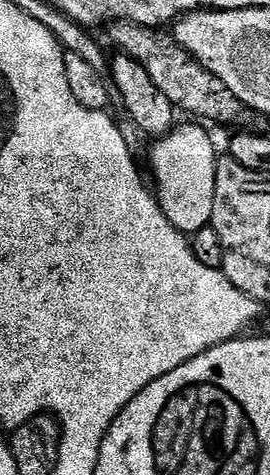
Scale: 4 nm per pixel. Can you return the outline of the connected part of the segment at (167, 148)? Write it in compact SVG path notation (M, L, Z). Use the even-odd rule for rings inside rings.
M189 121L186 127L174 126L172 131L160 136L149 151L149 167L157 182L157 203L167 221L171 221L175 229L186 233L210 226L215 205L215 173L219 152L213 148L212 137L201 127L204 126L193 121Z

